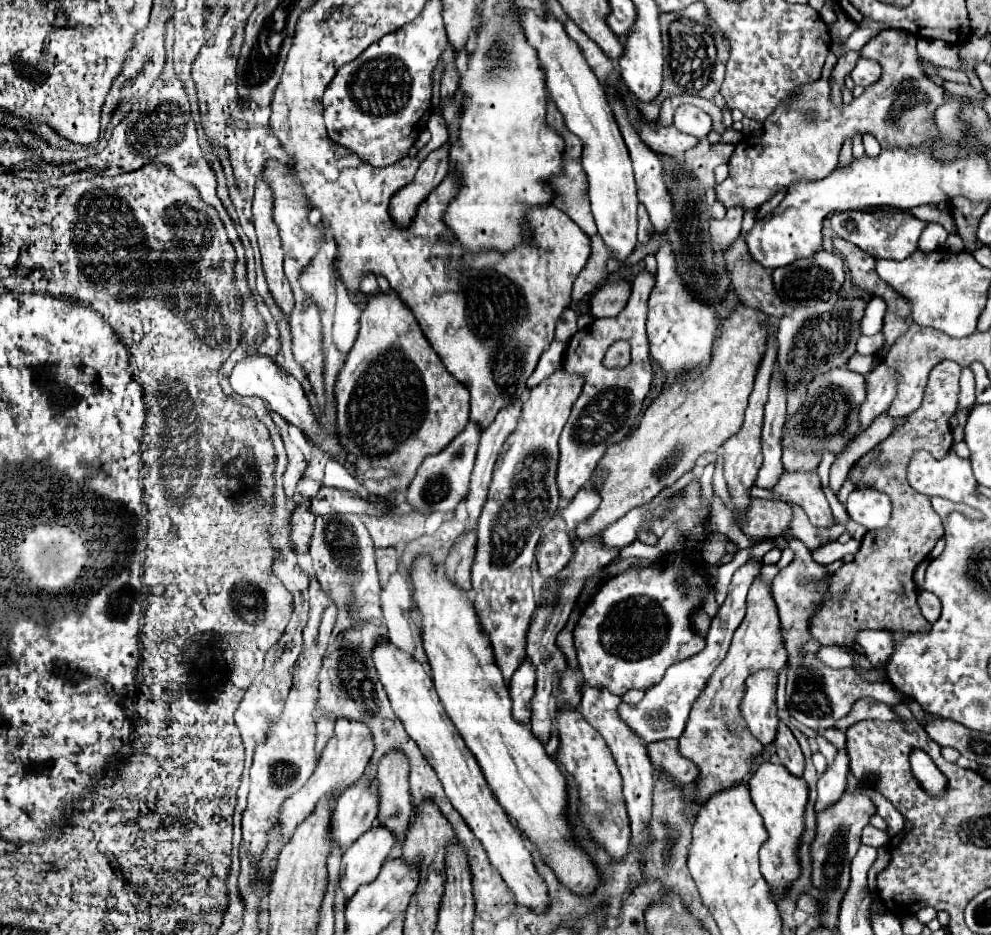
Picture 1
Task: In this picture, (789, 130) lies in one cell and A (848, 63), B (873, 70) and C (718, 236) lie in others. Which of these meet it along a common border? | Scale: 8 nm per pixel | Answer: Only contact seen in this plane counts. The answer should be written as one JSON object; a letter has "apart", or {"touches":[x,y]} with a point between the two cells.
{"A":{"touches":[830,95]},"B":{"touches":[878,64]},"C":{"touches":[736,205]}}

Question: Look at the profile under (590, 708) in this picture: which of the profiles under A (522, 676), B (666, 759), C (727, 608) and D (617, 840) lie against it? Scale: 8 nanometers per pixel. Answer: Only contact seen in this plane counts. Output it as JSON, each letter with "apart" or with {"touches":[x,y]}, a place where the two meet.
{"A":"apart","B":{"touches":[648,757]},"C":{"touches":[629,726]},"D":{"touches":[616,766]}}

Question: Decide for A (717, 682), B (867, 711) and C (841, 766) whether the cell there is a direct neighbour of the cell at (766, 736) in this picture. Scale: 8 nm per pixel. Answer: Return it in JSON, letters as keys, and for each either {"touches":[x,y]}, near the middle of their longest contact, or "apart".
{"A":{"touches":[741,704]},"B":"apart","C":"apart"}

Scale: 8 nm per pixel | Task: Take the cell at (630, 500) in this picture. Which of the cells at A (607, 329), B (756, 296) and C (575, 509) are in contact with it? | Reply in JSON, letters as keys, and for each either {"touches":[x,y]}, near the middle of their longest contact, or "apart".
{"A":{"touches":[619,440]},"B":{"touches":[758,310]},"C":{"touches":[594,511]}}

